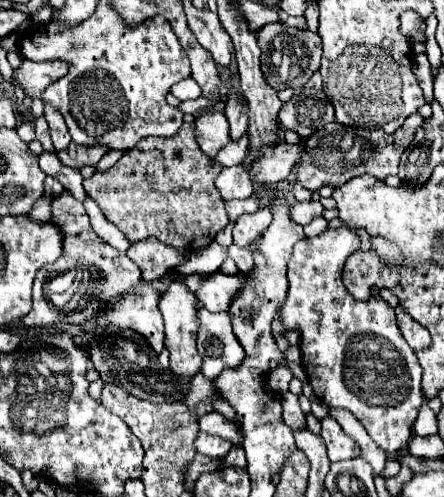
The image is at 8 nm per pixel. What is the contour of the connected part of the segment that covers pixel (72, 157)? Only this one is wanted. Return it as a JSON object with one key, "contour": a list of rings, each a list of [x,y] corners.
{"contour":[[[71,143],[65,151],[59,151],[57,157],[63,165],[71,169],[81,169],[85,165],[97,165],[107,151],[109,151],[107,147],[83,147],[83,145]]]}

